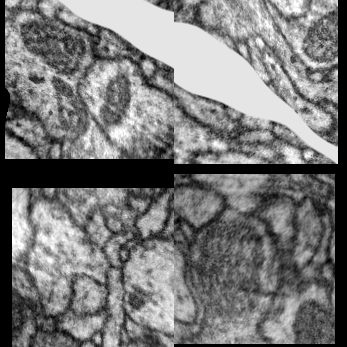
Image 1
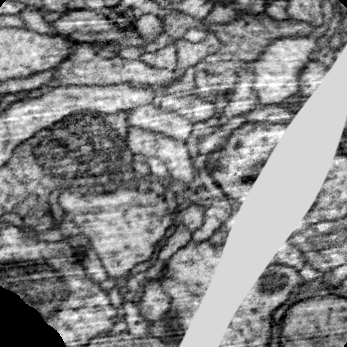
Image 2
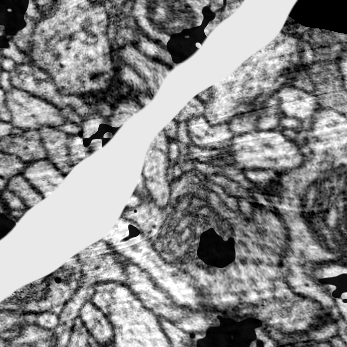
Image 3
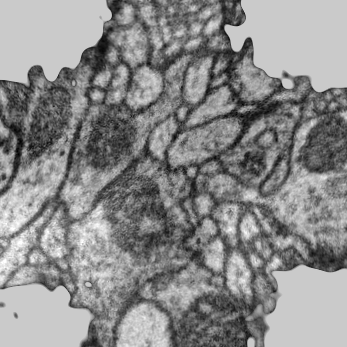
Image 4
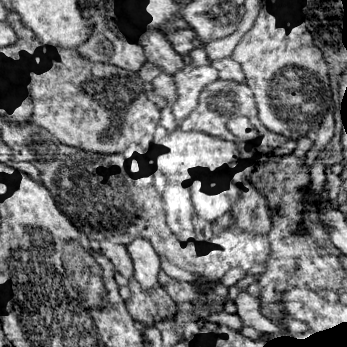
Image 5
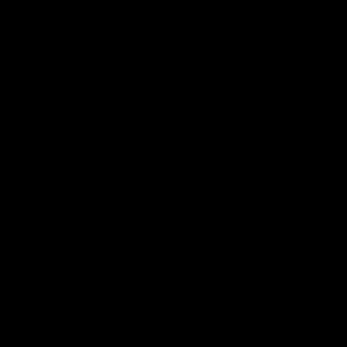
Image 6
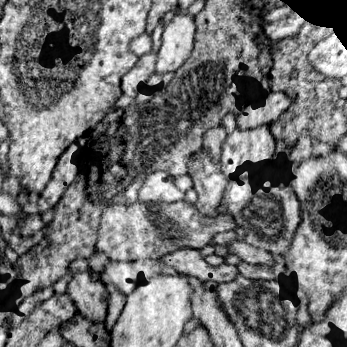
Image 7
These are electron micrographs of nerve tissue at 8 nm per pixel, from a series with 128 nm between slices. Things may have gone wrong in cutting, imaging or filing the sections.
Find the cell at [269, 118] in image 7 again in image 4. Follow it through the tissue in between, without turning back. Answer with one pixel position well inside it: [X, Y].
[219, 103]

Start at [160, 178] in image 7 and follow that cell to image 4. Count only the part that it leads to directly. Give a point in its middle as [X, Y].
[163, 135]

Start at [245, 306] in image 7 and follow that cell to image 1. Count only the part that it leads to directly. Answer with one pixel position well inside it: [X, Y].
[87, 297]

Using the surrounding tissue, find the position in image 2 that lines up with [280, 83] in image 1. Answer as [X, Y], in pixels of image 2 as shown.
[162, 40]

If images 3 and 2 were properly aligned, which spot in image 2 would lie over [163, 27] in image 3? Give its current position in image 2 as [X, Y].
[275, 274]

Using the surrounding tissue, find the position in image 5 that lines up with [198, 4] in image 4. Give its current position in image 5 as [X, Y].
[203, 305]

